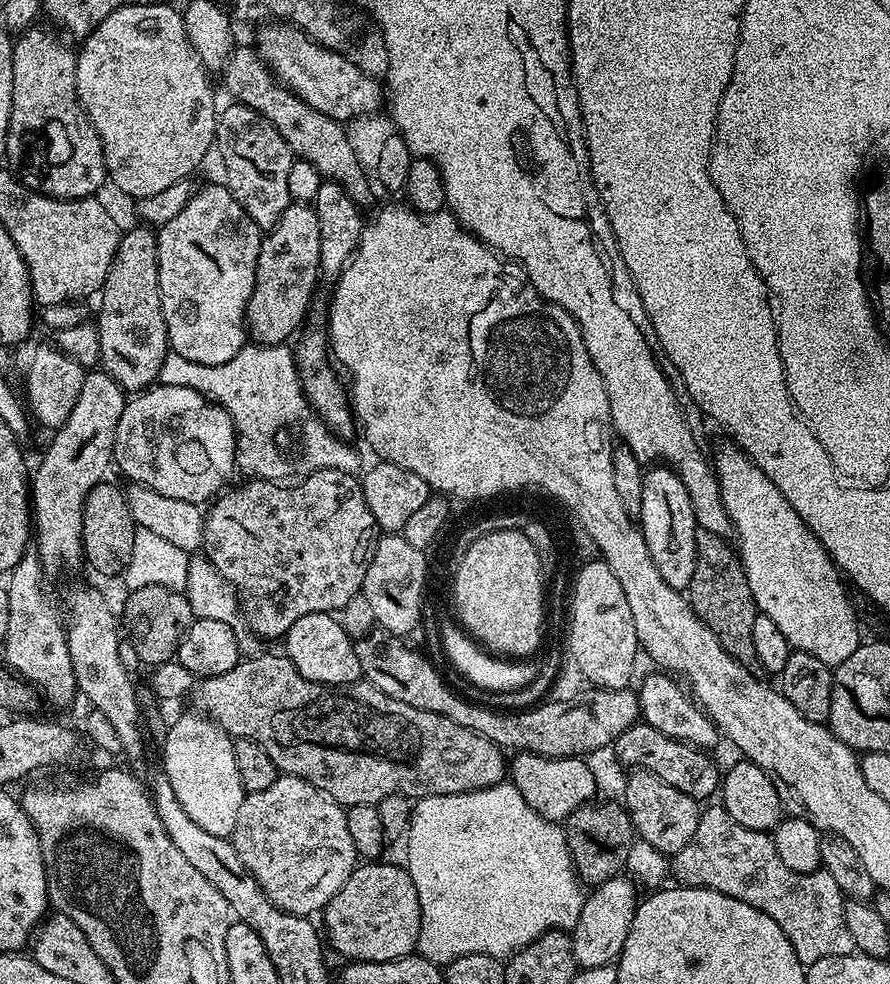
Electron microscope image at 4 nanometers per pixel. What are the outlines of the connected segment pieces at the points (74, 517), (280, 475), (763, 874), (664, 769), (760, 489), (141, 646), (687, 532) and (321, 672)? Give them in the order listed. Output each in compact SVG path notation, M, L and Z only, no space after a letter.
M102 370L87 373L82 382L82 390L78 394L78 402L74 402L74 410L70 410L70 418L61 428L55 429L52 441L44 452L36 472L30 476L30 508L34 513L34 548L40 557L40 565L45 570L52 568L68 568L71 564L81 563L84 555L82 542L82 510L86 506L86 494L94 490L94 486L105 483L108 464L113 463L114 442L118 422L122 418L122 410L126 403L126 393L114 378L110 378Z
M255 342L245 343L242 350L238 350L238 354L234 354L234 358L230 358L230 362L222 362L222 366L202 366L202 362L190 362L190 358L182 358L177 352L169 351L168 355L164 357L162 366L160 367L160 375L158 377L159 383L169 384L170 386L186 386L198 390L207 396L214 404L225 408L230 414L232 425L236 431L236 466L243 475L248 478L255 478L258 480L275 480L277 482L287 481L287 476L296 476L292 478L303 478L309 472L317 472L318 470L326 470L333 468L334 470L342 470L343 472L351 472L353 474L359 473L360 456L354 449L348 445L347 439L335 436L333 432L324 425L320 420L318 413L312 408L312 403L304 397L304 387L300 384L300 375L296 369L296 358L293 349L287 343L282 344L258 344Z
M716 806L716 808L705 807L701 811L700 817L698 818L698 830L694 830L694 838L690 838L690 842L686 842L686 846L682 846L682 850L678 850L675 856L671 857L670 872L673 877L676 875L675 883L677 885L686 888L709 888L710 890L718 890L718 894L726 894L730 898L738 898L738 902L746 902L746 906L754 906L754 910L762 910L762 914L774 918L774 922L778 922L778 926L782 926L786 938L790 938L790 946L794 946L794 954L798 954L798 958L805 966L818 962L822 958L850 956L856 952L854 937L850 934L850 930L846 926L846 914L844 913L844 901L846 897L840 891L838 882L834 882L834 878L830 878L828 871L795 872L794 870L790 870L790 866L784 865L782 858L778 858L778 850L774 850L774 842L769 833L750 830L746 826L742 826L742 822L734 822L734 818L730 818L730 814L722 806Z
M643 722L631 724L614 741L616 756L625 764L625 769L645 768L647 772L658 774L662 782L670 782L674 790L682 790L682 794L690 794L697 802L704 802L707 796L717 795L722 784L722 768L711 760L709 753L703 748L695 748L692 744L678 742L674 738L666 738L662 730L654 730L654 726Z
M727 443L714 452L716 477L722 490L726 514L730 514L732 519L740 564L744 568L746 582L750 582L750 594L754 594L758 612L777 623L778 629L782 630L795 651L814 654L818 662L826 662L830 666L846 662L846 658L858 650L862 636L856 612L852 609L852 600L844 589L841 569L822 546L809 521L807 524L800 517L801 509L786 502L782 490L778 490L778 486L774 486L774 482L762 474L760 467L738 445Z
M142 586L131 589L127 595L124 616L132 621L129 622L128 628L126 624L126 632L138 650L141 665L155 666L173 659L176 648L180 645L180 639L184 637L194 619L183 591L166 586Z
M652 466L644 473L642 482L642 514L638 527L644 533L644 541L650 550L658 574L671 588L686 590L694 578L696 565L696 515L690 506L690 494L682 486L682 478L667 466Z
M315 612L306 614L306 618L298 618L283 637L282 644L288 647L288 661L296 667L298 674L302 674L302 678L319 684L355 684L361 679L354 640L335 615Z

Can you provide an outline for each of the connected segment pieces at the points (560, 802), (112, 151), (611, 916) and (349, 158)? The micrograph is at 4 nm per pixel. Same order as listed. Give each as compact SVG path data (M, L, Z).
M516 752L510 760L510 783L526 798L526 806L542 818L563 822L574 810L589 803L596 792L596 776L579 756L539 756Z
M134 2L130 6L122 6L114 10L104 21L93 28L91 34L83 37L81 48L78 48L76 57L76 93L85 114L90 118L98 138L102 142L104 151L104 165L108 171L107 179L112 180L125 192L136 200L146 198L150 194L159 194L166 190L166 186L174 186L174 182L187 180L193 174L192 171L208 156L208 151L213 151L216 138L216 122L218 119L218 107L216 108L216 96L212 93L212 84L208 81L209 69L205 68L198 54L190 46L183 15L176 12L168 4L140 4Z
M618 875L604 884L595 885L584 897L582 914L578 914L578 922L570 932L574 958L580 968L606 966L619 961L638 903L637 885L631 879L624 879L623 875Z
M233 47L228 61L222 69L224 75L224 88L232 95L231 99L237 104L250 106L255 112L260 112L282 134L288 143L293 157L310 162L320 172L324 180L332 180L341 184L350 194L350 198L359 206L366 205L368 200L369 173L359 164L358 158L348 137L345 125L339 120L332 120L326 114L314 110L293 94L288 87L268 70L267 64L255 47Z

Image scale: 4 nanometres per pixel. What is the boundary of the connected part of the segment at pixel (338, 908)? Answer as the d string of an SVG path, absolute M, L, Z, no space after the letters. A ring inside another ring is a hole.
M364 862L357 866L346 886L322 909L323 931L330 948L332 943L334 951L366 964L413 955L420 943L420 899L408 869L380 863Z

